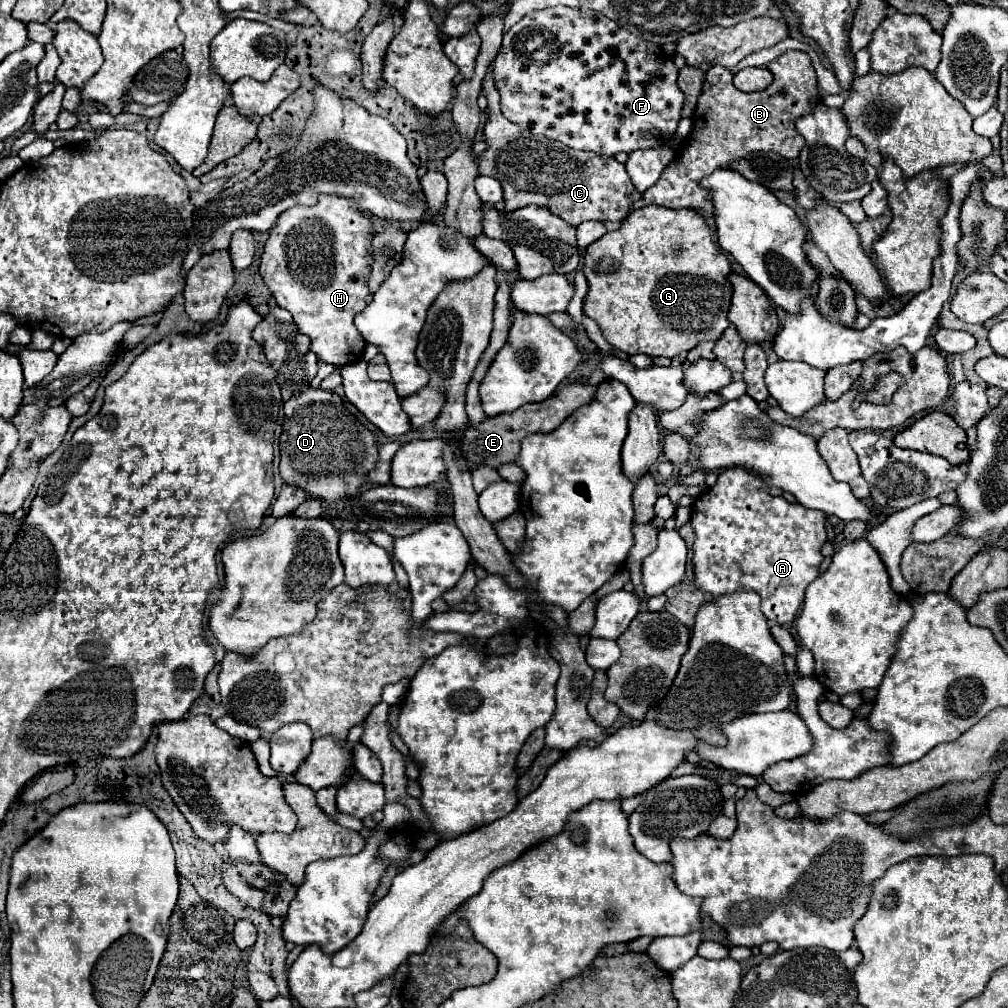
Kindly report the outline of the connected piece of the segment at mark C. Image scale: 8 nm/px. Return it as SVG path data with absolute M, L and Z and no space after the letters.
M492 71L484 79L484 93L488 97L488 123L484 125L484 141L488 149L478 155L480 175L490 175L502 183L506 211L526 205L548 207L554 215L570 225L580 225L590 219L622 223L630 207L640 201L626 167L614 157L598 155L592 151L576 151L546 137L534 137L522 131L516 123L500 113L500 97L492 81Z

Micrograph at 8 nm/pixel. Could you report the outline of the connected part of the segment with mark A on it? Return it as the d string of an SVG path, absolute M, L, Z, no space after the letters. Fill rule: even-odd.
M734 467L734 469L726 469L718 475L718 481L714 487L706 489L704 493L700 493L694 503L692 503L692 517L690 517L690 523L694 527L694 533L696 533L696 543L692 547L694 551L694 557L692 557L692 569L694 569L694 585L696 589L700 591L706 591L706 593L712 593L714 597L718 595L728 595L728 593L736 593L736 591L756 591L760 597L762 597L762 613L766 615L768 621L774 621L774 623L780 623L780 625L788 625L796 619L802 603L804 603L804 589L818 577L818 567L824 559L822 555L822 545L828 541L826 537L826 513L818 513L818 511L812 511L812 509L806 509L798 503L788 503L784 497L774 497L772 493L768 493L768 489L764 487L762 481L756 481L760 479L756 473L748 473L748 469L742 469L742 467Z

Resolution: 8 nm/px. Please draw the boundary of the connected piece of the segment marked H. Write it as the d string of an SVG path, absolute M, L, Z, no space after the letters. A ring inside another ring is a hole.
M326 195L326 197L320 197L320 201L314 205L314 207L294 207L294 209L288 209L286 213L282 213L282 217L278 217L276 221L276 227L270 231L270 237L264 245L264 253L262 253L262 261L260 261L260 275L264 279L264 283L268 285L268 289L272 291L274 299L278 301L278 305L286 311L292 313L294 317L294 323L296 327L306 335L310 337L310 349L314 351L314 355L324 361L324 363L330 363L334 367L344 367L344 365L350 365L350 363L356 363L356 361L362 361L362 355L364 355L364 347L366 347L366 341L362 339L362 335L358 333L356 325L354 325L354 317L366 309L366 305L370 303L370 291L368 291L368 273L370 273L370 237L374 235L374 229L372 229L372 223L368 221L368 217L364 213L358 213L358 209L354 209L354 201L346 201L344 197L334 197L334 195Z

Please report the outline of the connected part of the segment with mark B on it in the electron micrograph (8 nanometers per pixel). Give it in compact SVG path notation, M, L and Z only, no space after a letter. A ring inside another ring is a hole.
M786 51L784 55L780 55L778 59L774 59L768 69L774 73L774 81L760 93L744 93L739 91L733 85L732 71L726 67L714 67L706 73L704 85L702 85L702 95L698 99L696 105L696 113L694 113L694 131L684 139L684 147L678 149L678 155L674 157L674 161L680 163L670 163L663 170L660 179L648 189L648 205L662 205L668 209L702 209L708 215L714 215L714 205L712 205L712 193L708 189L704 189L700 185L700 181L704 177L708 177L710 173L714 173L716 169L728 169L730 163L740 161L742 157L746 157L752 151L776 151L786 159L796 159L798 153L804 147L804 137L796 131L794 121L806 113L812 113L816 103L820 101L820 91L818 91L818 83L816 83L816 71L810 63L808 53L804 51Z

